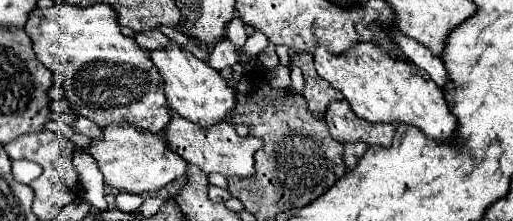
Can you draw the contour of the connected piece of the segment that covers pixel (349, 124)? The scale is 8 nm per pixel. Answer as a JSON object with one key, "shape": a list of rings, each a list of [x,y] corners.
{"shape":[[[346,100],[332,102],[328,106],[328,112],[324,116],[328,130],[332,138],[336,138],[340,144],[350,142],[364,142],[368,146],[390,146],[394,138],[394,126],[392,124],[372,124],[366,120],[360,120],[350,104]]]}

